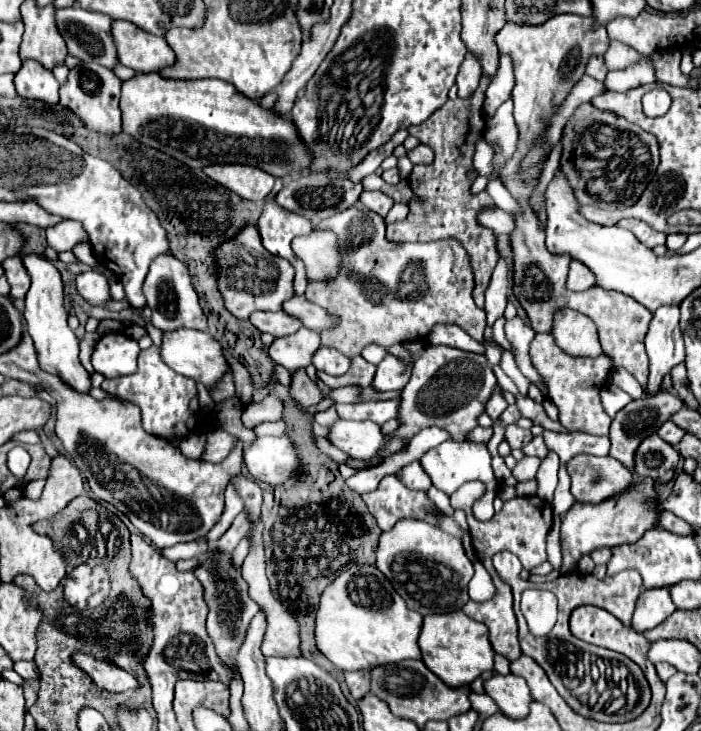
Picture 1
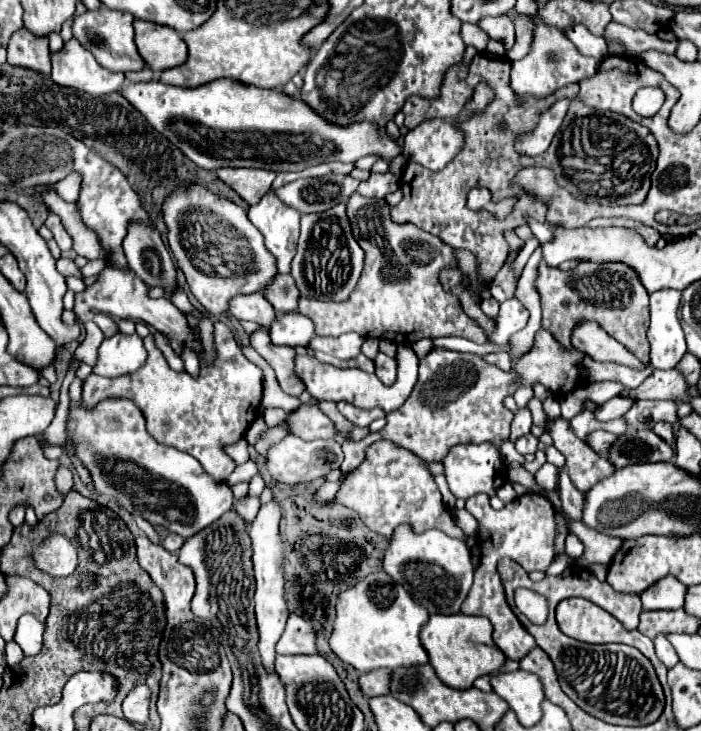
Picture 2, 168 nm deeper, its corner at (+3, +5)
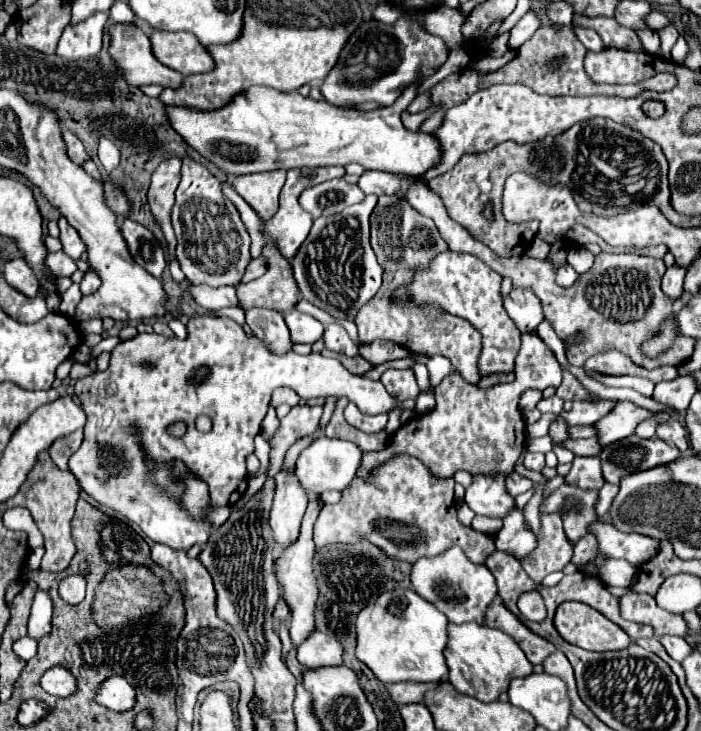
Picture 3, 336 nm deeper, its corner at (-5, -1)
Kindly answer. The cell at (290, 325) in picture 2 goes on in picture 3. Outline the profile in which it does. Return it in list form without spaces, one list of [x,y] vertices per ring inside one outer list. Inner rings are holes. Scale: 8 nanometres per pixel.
[[[292,310],[284,314],[284,320],[288,324],[290,338],[294,344],[314,344],[324,334],[324,326],[310,314]]]

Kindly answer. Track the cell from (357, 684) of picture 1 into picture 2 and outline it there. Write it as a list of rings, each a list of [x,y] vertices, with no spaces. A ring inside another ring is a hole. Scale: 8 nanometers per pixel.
[[[386,668],[372,670],[372,672],[360,676],[360,688],[366,698],[384,696],[384,694],[390,694],[390,680],[392,680],[390,670],[386,670]]]

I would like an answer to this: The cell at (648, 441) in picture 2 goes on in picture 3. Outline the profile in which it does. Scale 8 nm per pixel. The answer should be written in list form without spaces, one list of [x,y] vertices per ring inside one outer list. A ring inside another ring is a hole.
[[[628,436],[606,446],[600,454],[604,480],[610,484],[618,484],[620,478],[626,474],[668,464],[676,458],[680,458],[680,450],[676,446],[662,442],[656,436],[648,440]]]

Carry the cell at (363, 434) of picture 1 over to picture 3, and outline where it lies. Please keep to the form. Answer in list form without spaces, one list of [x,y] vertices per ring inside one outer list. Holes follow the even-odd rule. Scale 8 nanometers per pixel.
[[[298,404],[294,406],[282,420],[278,430],[270,438],[270,468],[266,478],[274,478],[282,468],[282,460],[286,450],[300,438],[312,436],[320,430],[322,420],[322,406],[308,406]]]

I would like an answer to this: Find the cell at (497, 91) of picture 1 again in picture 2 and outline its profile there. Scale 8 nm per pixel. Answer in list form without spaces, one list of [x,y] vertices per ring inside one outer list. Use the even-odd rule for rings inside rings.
[[[502,14],[502,16],[486,16],[486,18],[478,20],[478,26],[490,38],[500,38],[506,44],[506,50],[512,48],[512,44],[514,44],[514,24],[506,14]]]

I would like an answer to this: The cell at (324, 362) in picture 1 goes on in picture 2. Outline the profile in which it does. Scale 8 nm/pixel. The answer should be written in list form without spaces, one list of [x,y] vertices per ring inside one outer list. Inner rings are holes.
[[[352,332],[342,334],[342,336],[314,336],[310,340],[310,346],[312,346],[312,350],[322,350],[336,358],[348,360],[348,358],[356,358],[360,354],[362,338]]]

